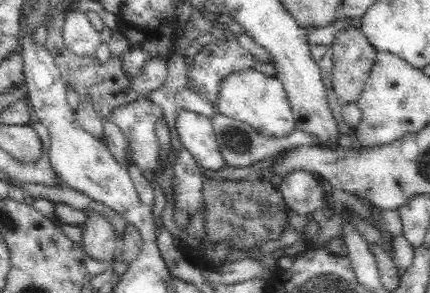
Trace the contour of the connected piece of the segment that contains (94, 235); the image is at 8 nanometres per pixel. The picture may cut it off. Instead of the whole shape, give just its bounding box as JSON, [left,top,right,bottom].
[82,212,119,261]

